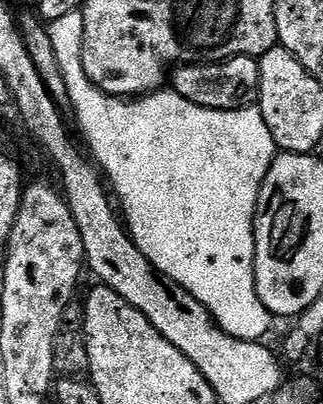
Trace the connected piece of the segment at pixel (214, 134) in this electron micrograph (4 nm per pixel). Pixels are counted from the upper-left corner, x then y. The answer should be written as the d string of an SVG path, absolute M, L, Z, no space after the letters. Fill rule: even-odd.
M67 18L61 21L60 28L64 30L64 36L61 40L58 35L57 25L49 25L49 38L53 41L53 48L56 50L57 61L60 62L61 72L65 74L64 82L70 85L70 98L74 116L78 119L78 128L82 131L82 136L86 139L85 147L90 147L89 155L97 164L97 167L104 173L117 203L120 205L121 215L124 217L124 223L129 231L134 244L148 258L151 268L159 276L165 276L173 284L178 284L187 292L196 298L206 307L210 317L215 324L236 340L261 341L262 336L270 332L270 327L276 324L276 317L260 302L258 293L254 290L254 211L258 208L258 191L262 188L262 183L266 177L266 172L270 168L271 162L276 155L276 145L268 126L264 122L261 111L257 107L241 108L235 112L217 112L211 108L201 108L176 94L172 90L159 90L150 93L149 96L143 96L135 99L133 102L127 102L125 99L117 96L110 96L107 92L102 92L95 87L93 82L84 74L82 65L82 34L84 32L84 22L81 18Z

